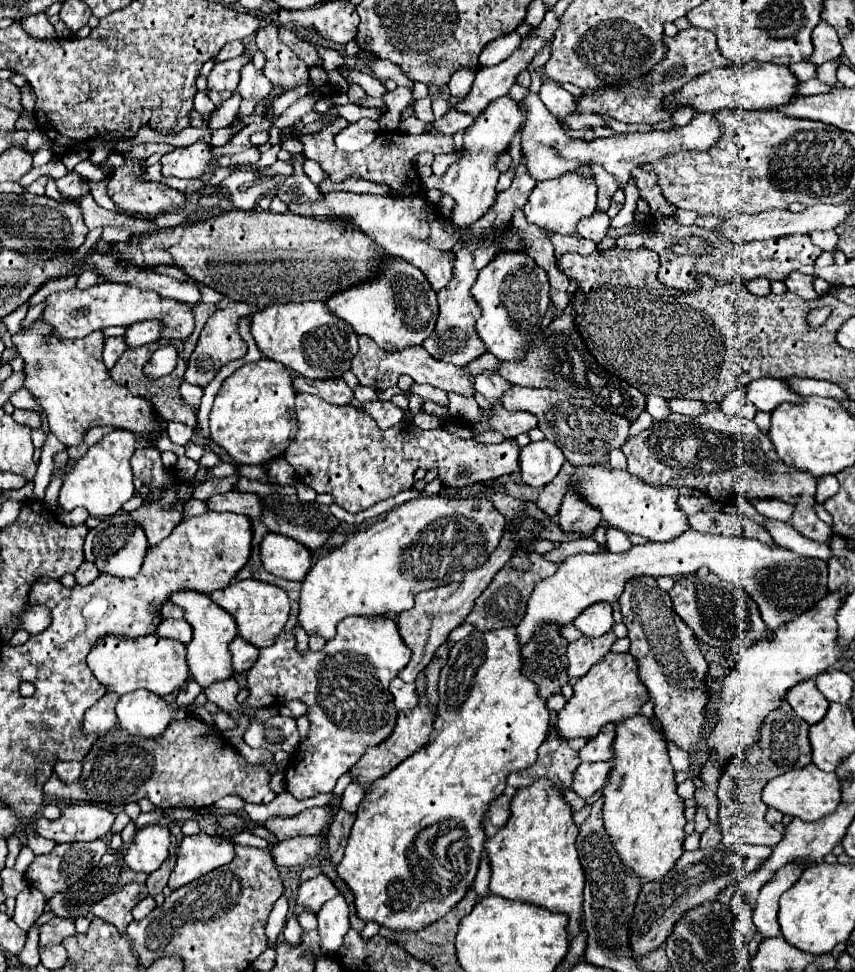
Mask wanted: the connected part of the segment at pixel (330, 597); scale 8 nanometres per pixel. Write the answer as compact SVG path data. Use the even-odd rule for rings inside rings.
M442 495L410 499L384 515L384 519L372 523L364 531L354 533L342 545L334 547L316 561L308 577L302 581L298 621L308 635L318 633L328 641L336 635L338 621L350 615L384 615L388 611L398 615L412 609L414 597L420 591L462 581L466 571L484 565L484 561L492 555L492 549L496 549L504 527L504 515L500 515L500 511L494 509L488 499L454 499Z

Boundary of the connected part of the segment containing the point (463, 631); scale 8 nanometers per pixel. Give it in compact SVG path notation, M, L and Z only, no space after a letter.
M463 622L457 628L455 628L448 636L449 642L458 642L466 638L470 633L474 631L474 627L466 622Z

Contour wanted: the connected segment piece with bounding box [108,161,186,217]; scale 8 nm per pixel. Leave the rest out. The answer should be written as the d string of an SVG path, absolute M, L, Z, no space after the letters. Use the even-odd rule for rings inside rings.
M126 161L126 165L120 169L114 169L110 179L108 179L108 195L116 203L116 207L120 207L124 213L156 217L162 211L172 211L172 209L178 209L186 203L184 195L180 191L170 189L164 183L142 183L142 181L138 181L140 175L142 175L140 163L138 161Z

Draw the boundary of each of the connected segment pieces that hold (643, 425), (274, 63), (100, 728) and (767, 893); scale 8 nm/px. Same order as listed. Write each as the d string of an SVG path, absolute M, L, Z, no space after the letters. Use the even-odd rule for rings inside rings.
M643 411L638 419L632 424L630 428L629 437L633 437L638 435L640 432L648 429L653 423L652 416L647 413L646 411Z
M264 25L256 31L256 45L266 55L264 75L282 91L308 83L308 65L278 39L278 25Z
M106 693L100 697L86 713L84 713L84 733L96 733L96 735L106 735L110 729L116 727L116 715L114 715L114 705L118 701L118 695Z
M786 865L760 889L754 905L754 925L764 937L776 937L780 933L778 925L778 899L780 895L802 875L808 865Z

